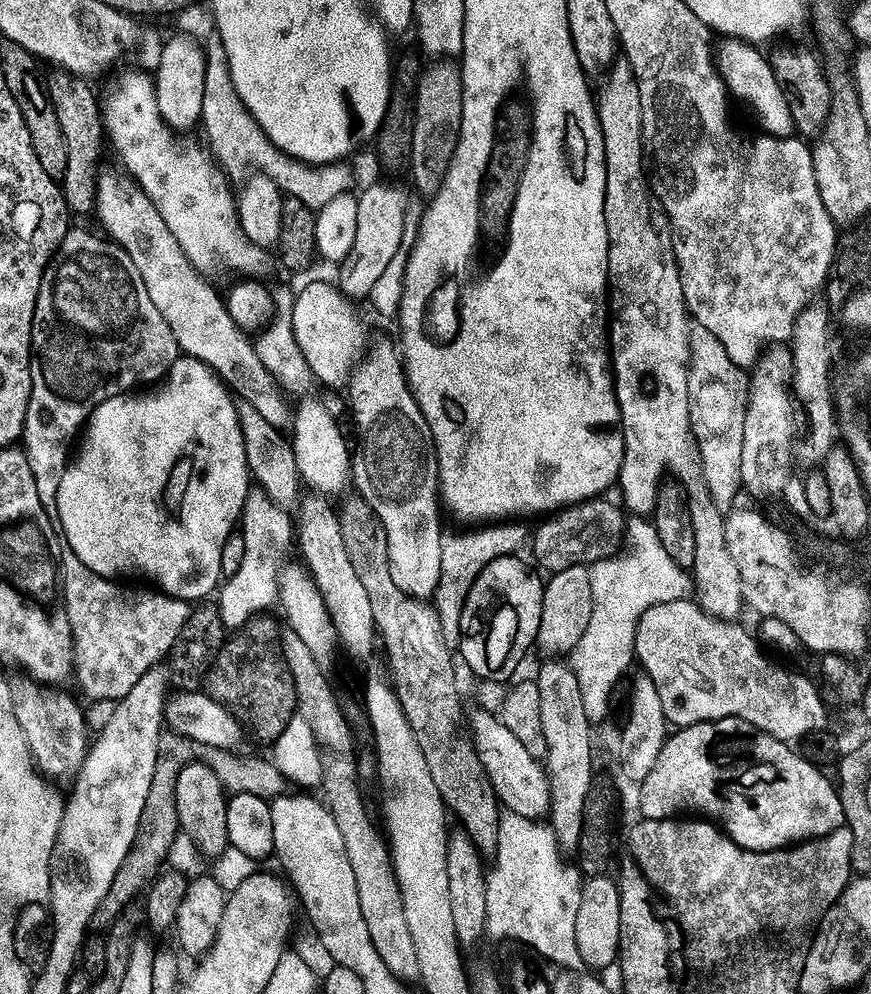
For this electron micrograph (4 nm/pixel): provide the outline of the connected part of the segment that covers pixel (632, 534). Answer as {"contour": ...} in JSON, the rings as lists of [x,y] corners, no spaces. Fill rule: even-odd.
{"contour":[[[632,518],[626,524],[626,540],[632,543],[629,552],[609,556],[607,560],[597,560],[590,568],[592,586],[592,613],[586,634],[570,653],[570,667],[578,678],[582,690],[582,706],[591,725],[598,725],[608,714],[608,703],[612,700],[612,687],[620,680],[620,675],[634,664],[636,651],[636,624],[640,615],[648,609],[649,601],[644,600],[648,583],[655,578],[660,587],[660,596],[676,598],[684,588],[685,573],[662,550],[662,542],[656,540],[656,529],[651,523],[640,518]]]}

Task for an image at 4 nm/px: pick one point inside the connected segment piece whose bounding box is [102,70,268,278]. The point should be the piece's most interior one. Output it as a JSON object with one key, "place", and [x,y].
{"place":[184,183]}

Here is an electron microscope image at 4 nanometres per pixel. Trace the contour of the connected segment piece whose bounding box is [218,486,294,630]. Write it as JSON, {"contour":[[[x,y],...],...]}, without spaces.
{"contour":[[[259,486],[249,491],[238,521],[238,534],[244,539],[242,566],[238,566],[235,574],[223,581],[218,592],[218,609],[225,629],[243,628],[246,621],[267,613],[271,609],[268,607],[277,603],[280,573],[286,560],[284,555],[294,544],[294,522],[288,516],[289,513],[279,508]]]}

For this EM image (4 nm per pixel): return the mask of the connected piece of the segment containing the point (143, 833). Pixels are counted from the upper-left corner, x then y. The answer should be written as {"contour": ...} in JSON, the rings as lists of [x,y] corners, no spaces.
{"contour":[[[168,734],[163,737],[158,746],[157,766],[153,772],[153,784],[150,786],[149,797],[146,798],[144,813],[137,828],[133,846],[128,857],[122,862],[121,868],[114,876],[110,890],[102,898],[101,904],[94,911],[91,922],[91,931],[96,934],[107,933],[112,923],[120,916],[121,912],[131,905],[136,895],[154,880],[161,869],[160,863],[168,856],[172,843],[178,837],[178,827],[175,812],[175,780],[179,771],[192,761],[208,764],[210,770],[221,780],[225,793],[254,794],[265,798],[283,796],[289,791],[290,781],[284,776],[282,770],[271,759],[258,760],[248,756],[236,756],[235,751],[223,748],[211,748],[197,740],[187,740],[185,736]]]}

